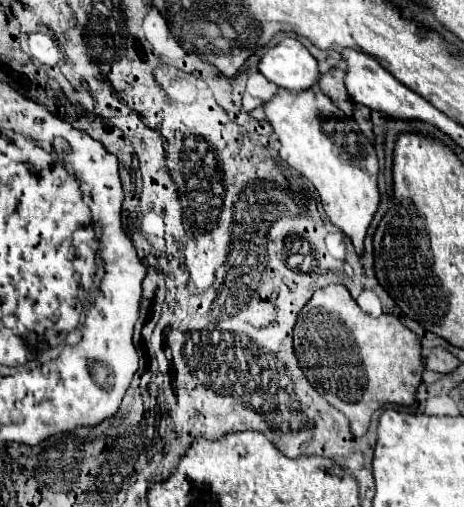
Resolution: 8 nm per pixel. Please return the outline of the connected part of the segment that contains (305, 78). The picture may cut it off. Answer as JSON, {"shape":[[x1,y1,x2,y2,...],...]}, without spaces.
{"shape":[[282,38,260,58,258,70,276,86,290,92,310,88,318,80,316,58,296,38]]}

